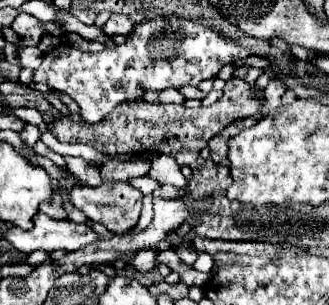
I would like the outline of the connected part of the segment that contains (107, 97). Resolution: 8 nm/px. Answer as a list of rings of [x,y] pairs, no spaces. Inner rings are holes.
[[[155,17],[143,25],[137,25],[127,43],[101,53],[87,53],[61,45],[45,55],[46,63],[55,61],[61,67],[47,73],[47,85],[67,93],[77,105],[83,121],[99,123],[121,101],[133,101],[143,95],[145,89],[167,89],[181,85],[197,85],[203,79],[211,79],[217,71],[235,61],[251,55],[251,49],[227,43],[207,27],[179,19],[179,17]]]

